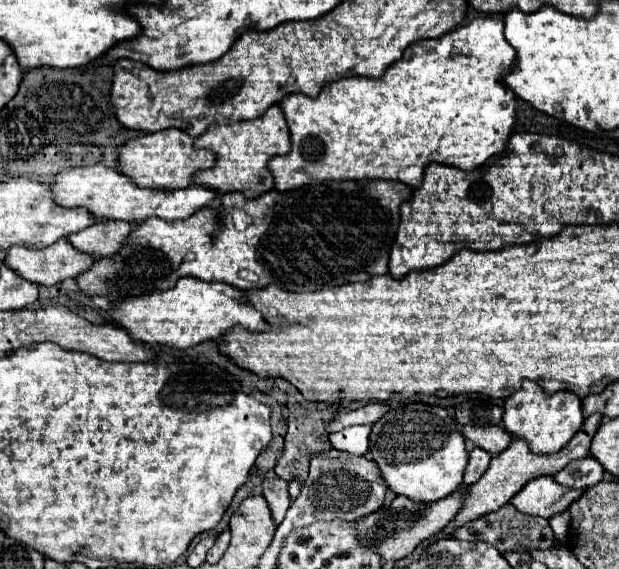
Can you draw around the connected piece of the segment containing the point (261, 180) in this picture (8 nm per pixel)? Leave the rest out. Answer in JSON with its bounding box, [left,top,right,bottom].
[194,105,290,199]

